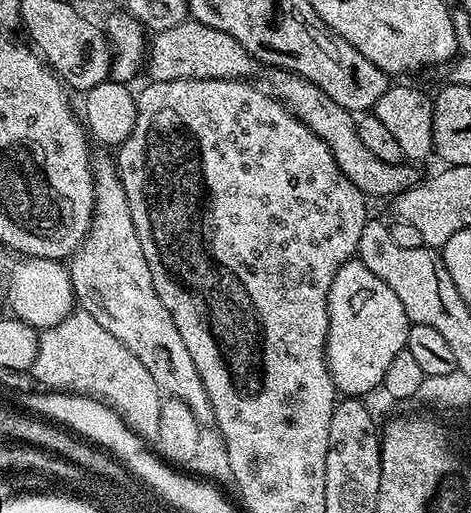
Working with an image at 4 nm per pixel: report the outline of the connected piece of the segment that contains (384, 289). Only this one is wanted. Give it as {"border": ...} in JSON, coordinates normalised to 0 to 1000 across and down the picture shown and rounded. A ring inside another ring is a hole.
{"border":[[[749,507],[726,515],[701,554],[696,569],[696,653],[688,673],[688,694],[696,702],[696,723],[715,762],[730,772],[775,772],[790,758],[811,754],[811,733],[820,733],[820,717],[845,694],[845,686],[862,680],[866,671],[868,624],[862,600],[837,577],[822,554],[811,554],[777,515]]]}

